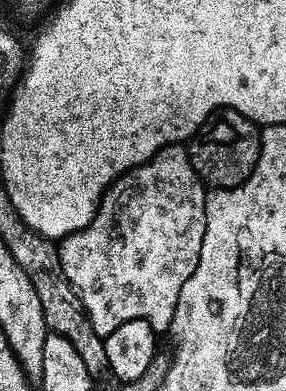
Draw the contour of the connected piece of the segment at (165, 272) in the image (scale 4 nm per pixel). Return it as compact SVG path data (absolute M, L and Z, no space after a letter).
M187 146L163 147L153 159L127 171L108 186L90 225L59 240L60 264L82 301L90 325L94 325L94 333L107 337L118 325L139 319L145 319L157 333L171 328L178 293L190 281L190 273L198 269L202 237L206 237L205 194L206 184L190 165Z

